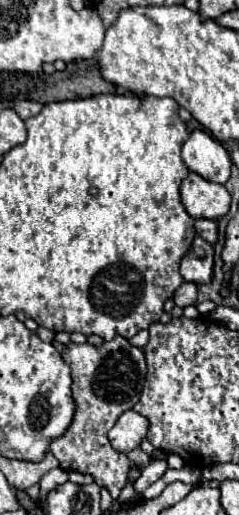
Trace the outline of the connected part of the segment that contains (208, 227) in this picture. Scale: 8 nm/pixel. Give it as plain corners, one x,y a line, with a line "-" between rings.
197,219
197,221
195,221
195,229
197,229
197,233
199,233
205,241
209,241
211,245
217,243
219,233
217,233
217,223
215,223
215,221
211,221
211,219

